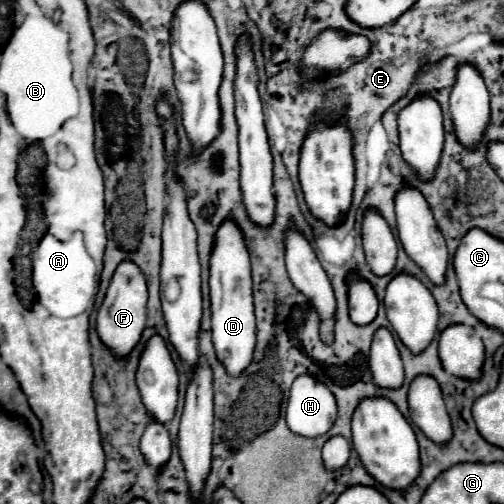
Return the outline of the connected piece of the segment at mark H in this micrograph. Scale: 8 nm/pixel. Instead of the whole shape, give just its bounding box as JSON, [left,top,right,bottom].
[288,375,336,437]

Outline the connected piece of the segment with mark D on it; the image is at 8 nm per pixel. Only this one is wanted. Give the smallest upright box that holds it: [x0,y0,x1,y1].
[210,221,256,377]

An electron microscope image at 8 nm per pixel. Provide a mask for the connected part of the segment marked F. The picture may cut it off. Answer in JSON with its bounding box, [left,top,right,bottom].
[96,261,148,355]

